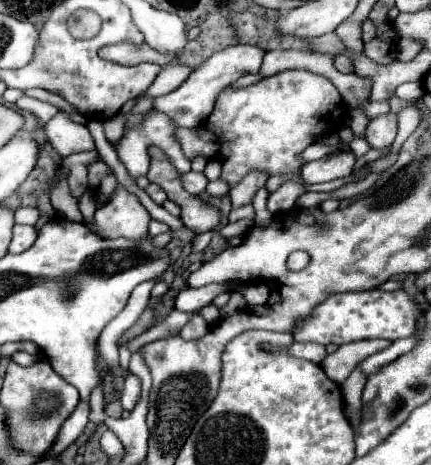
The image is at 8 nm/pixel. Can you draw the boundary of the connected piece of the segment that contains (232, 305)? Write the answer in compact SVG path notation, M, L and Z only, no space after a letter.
M233 291L230 296L228 304L224 308L220 308L220 314L223 318L234 314L235 312L242 310L246 307L246 302L239 294L239 292Z

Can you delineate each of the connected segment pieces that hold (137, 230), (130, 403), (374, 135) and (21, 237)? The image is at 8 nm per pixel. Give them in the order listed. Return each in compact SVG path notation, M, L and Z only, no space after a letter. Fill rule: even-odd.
M117 184L111 200L95 212L95 232L107 238L139 238L147 234L147 224L151 216L139 202L139 198L129 192L123 184Z
M129 375L125 381L120 398L121 405L124 410L132 411L139 400L139 394L141 394L141 384L139 384L139 378L135 378L134 375Z
M387 112L369 122L365 138L373 148L385 148L393 144L395 134L397 134L397 114Z
M15 224L13 226L13 240L9 246L11 254L21 254L23 250L27 250L31 246L33 240L33 232L31 226L23 226L23 224Z

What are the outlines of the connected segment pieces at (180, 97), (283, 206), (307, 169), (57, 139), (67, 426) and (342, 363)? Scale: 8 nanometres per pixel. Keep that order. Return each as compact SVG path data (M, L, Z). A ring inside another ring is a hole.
M235 44L235 46L229 46L221 52L215 52L209 60L205 60L199 68L195 68L191 72L191 76L183 82L183 86L179 86L175 92L169 92L165 96L155 98L153 108L161 110L161 112L167 112L175 120L177 126L195 128L195 126L199 126L201 122L207 120L209 112L213 110L215 98L219 96L219 92L223 88L227 88L227 84L235 82L237 78L241 78L245 74L259 72L263 56L265 56L265 52L257 46L251 46L251 44Z
M287 182L287 184L283 184L277 192L269 194L267 208L269 208L269 212L273 212L273 214L277 214L277 212L287 212L287 210L291 210L291 208L295 206L295 202L297 202L297 198L299 198L301 194L303 194L303 188L301 188L301 186L293 184L293 182Z
M341 150L341 152L335 152L335 154L327 156L327 158L321 158L317 162L303 164L301 176L309 184L347 178L347 176L353 174L355 162L357 162L357 158L351 150Z
M59 112L47 122L45 134L47 134L47 140L51 142L51 146L61 156L69 156L73 152L83 152L83 150L95 148L89 130L83 124L73 122L67 112Z
M79 402L79 406L75 408L75 412L65 420L65 424L59 430L59 436L55 440L53 446L65 446L67 442L75 442L79 438L79 434L83 432L85 424L87 424L87 416L89 416L89 406Z
M383 339L361 340L361 342L351 342L345 346L339 346L337 352L327 354L325 360L321 362L321 368L325 370L325 374L337 382L343 384L347 380L347 376L353 372L353 368L365 360L367 356L375 354L391 344L391 341Z

